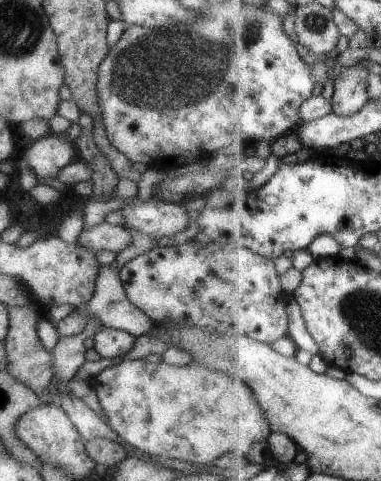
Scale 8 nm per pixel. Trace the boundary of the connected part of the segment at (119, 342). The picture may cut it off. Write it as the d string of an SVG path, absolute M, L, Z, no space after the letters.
M102 327L94 335L94 348L101 357L109 357L109 359L120 357L122 359L133 349L136 339L128 331Z

